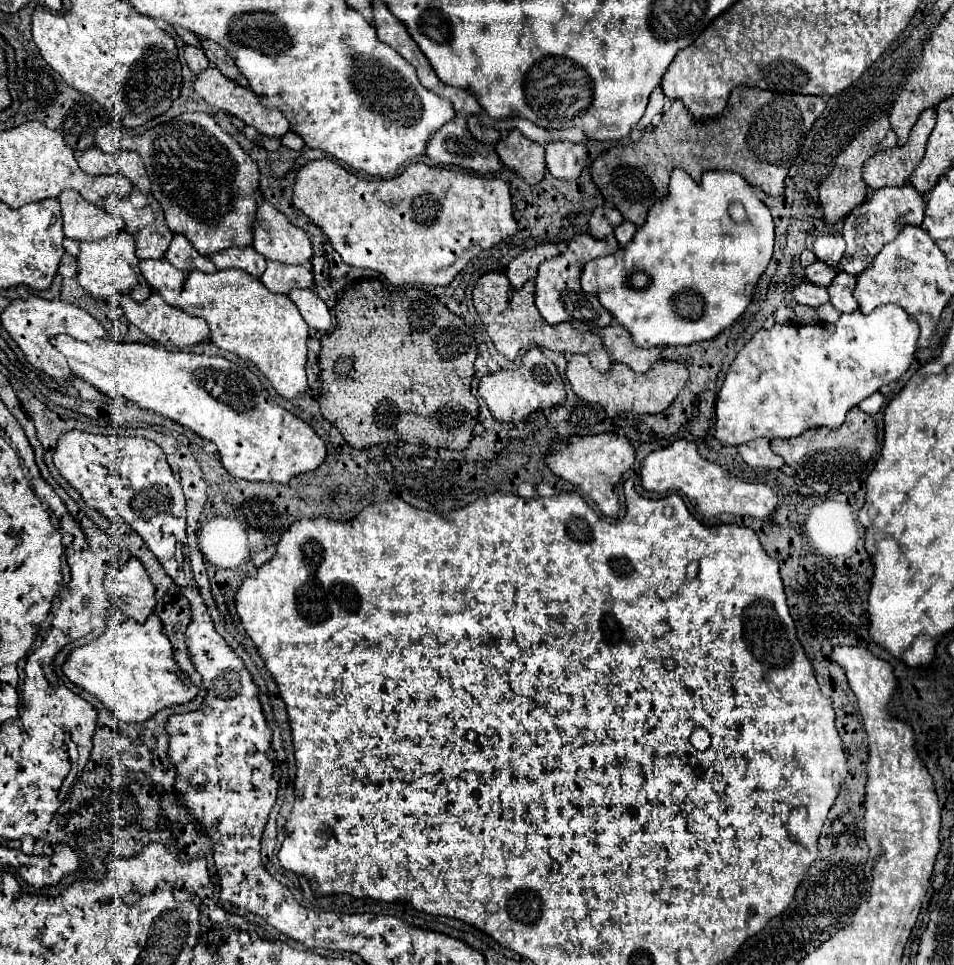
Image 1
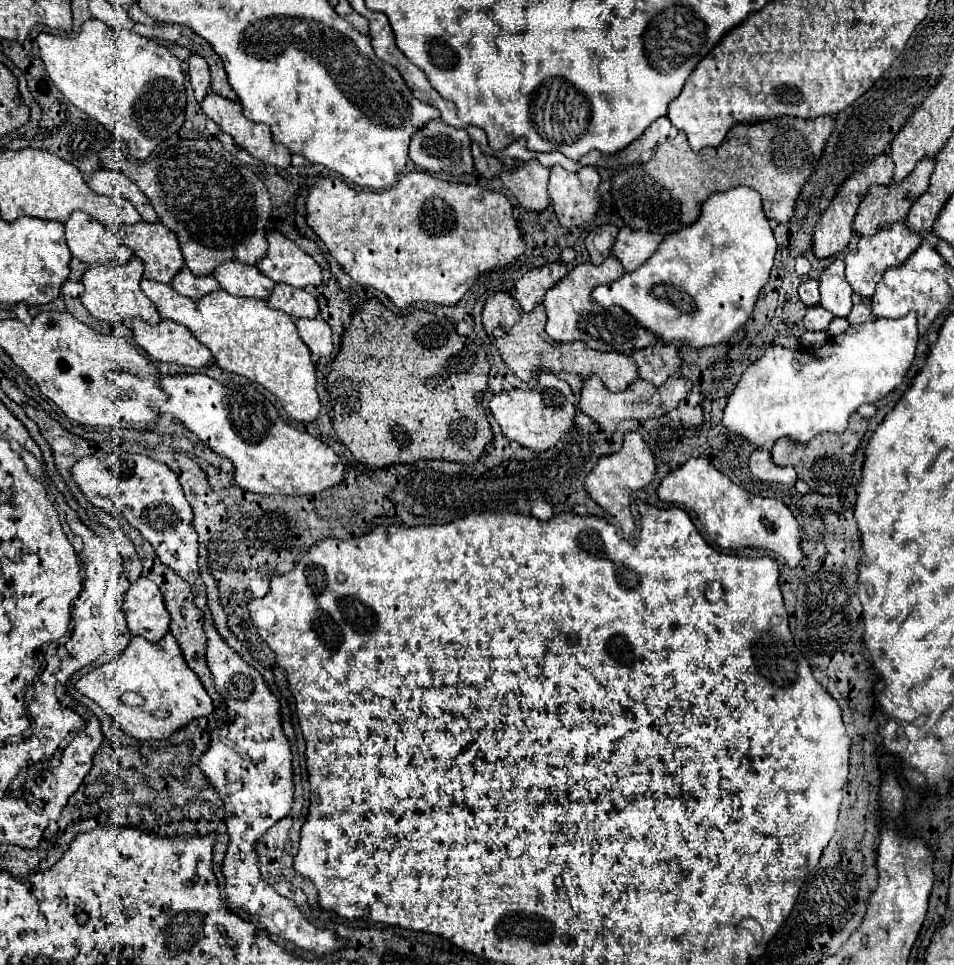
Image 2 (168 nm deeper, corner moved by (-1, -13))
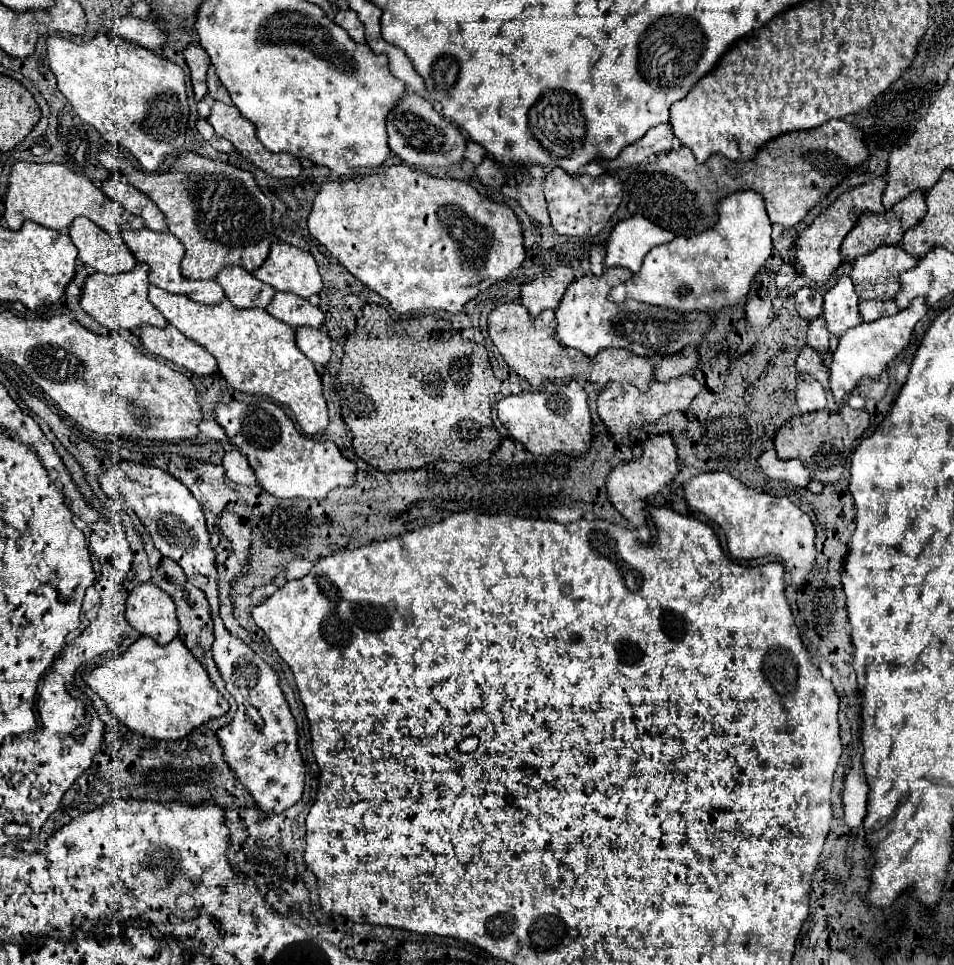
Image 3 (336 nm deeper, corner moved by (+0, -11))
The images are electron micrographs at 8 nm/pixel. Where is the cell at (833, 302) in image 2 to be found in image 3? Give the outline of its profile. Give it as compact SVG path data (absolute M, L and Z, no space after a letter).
M843 275L837 285L825 293L823 319L827 321L829 333L833 333L835 337L841 337L845 329L863 323L863 317L859 315L857 293L847 275Z

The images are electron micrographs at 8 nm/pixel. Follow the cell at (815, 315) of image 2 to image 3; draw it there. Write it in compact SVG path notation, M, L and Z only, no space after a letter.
M819 317L817 321L811 321L809 323L807 345L811 349L815 349L821 359L825 359L825 355L829 351L829 331L827 331L827 325L825 325L825 319L823 317Z

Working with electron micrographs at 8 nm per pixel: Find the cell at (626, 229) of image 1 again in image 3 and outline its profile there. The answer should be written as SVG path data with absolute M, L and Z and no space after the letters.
M643 215L627 217L617 223L605 241L605 265L627 267L633 273L641 269L643 257L657 245L673 241L675 235L651 223Z

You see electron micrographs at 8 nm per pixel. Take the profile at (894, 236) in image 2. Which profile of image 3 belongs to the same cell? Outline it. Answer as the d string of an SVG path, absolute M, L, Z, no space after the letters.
M879 247L877 251L857 257L853 263L853 285L861 299L889 301L901 291L899 275L917 265L915 257L897 247Z

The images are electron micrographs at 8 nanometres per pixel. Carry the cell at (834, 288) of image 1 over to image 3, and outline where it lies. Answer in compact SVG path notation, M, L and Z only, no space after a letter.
M863 301L859 305L859 311L863 315L865 321L877 321L885 315L895 315L899 311L899 307L895 305L895 301Z

